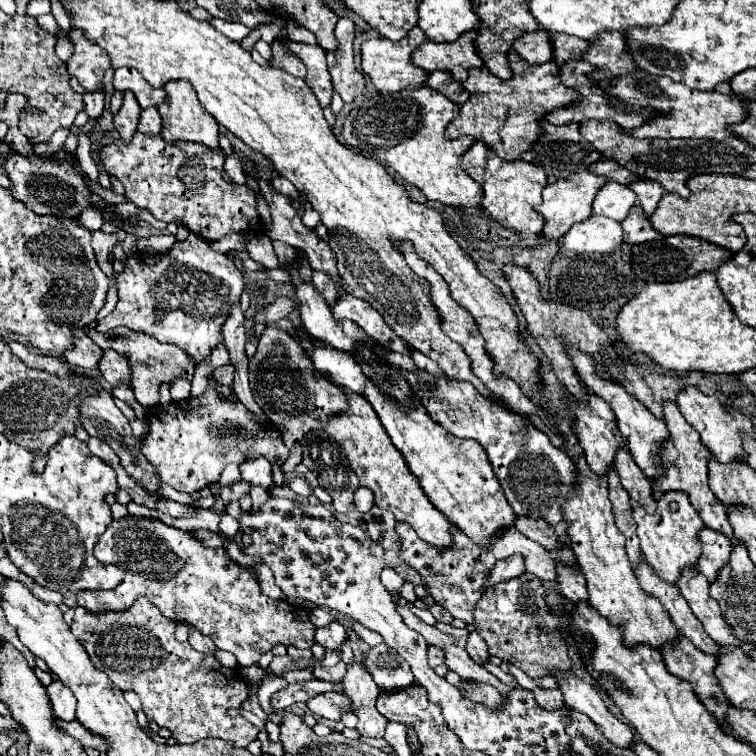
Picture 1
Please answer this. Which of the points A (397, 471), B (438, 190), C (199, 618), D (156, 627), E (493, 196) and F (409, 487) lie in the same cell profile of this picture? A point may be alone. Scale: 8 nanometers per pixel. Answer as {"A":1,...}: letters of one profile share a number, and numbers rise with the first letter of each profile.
{"A":1,"B":2,"C":3,"D":4,"E":5,"F":1}

